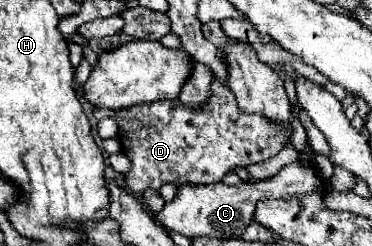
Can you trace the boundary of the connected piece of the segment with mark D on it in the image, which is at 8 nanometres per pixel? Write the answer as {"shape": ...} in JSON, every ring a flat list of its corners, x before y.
{"shape":[[212,76,212,94,202,106,186,106,176,100,156,100,150,104,136,104,114,112,118,122,118,140,122,154,132,162,132,168,124,174,126,188,132,194,144,190,160,190,162,184,216,184,224,174,236,166,250,166,264,162,278,154,290,140,290,132,282,132,272,120,264,120,260,114,242,114,236,98,226,84,220,84]]}

